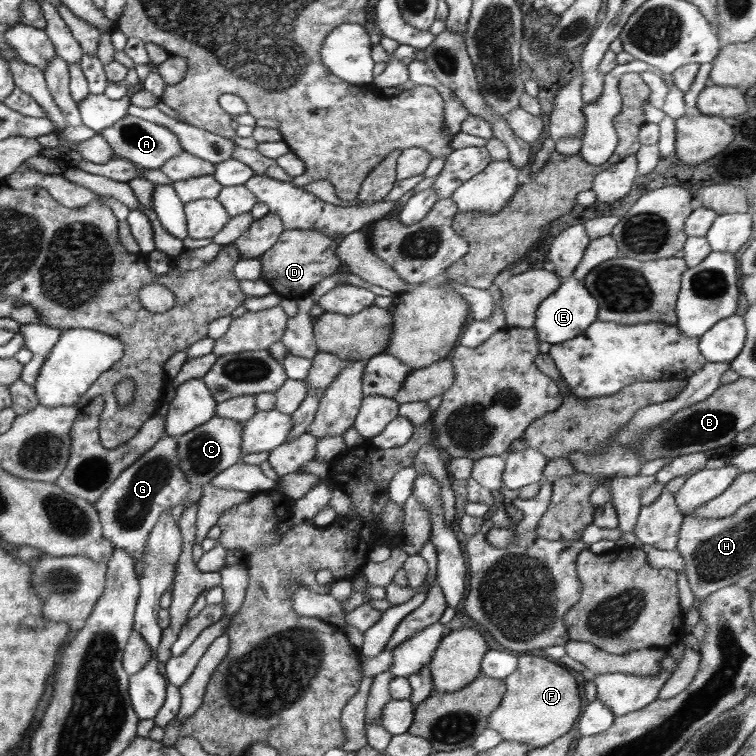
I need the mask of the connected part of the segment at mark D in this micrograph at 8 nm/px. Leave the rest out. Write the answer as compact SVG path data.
M285 230L278 241L262 256L262 280L266 281L273 291L286 299L299 299L308 295L315 284L336 273L341 266L340 258L336 256L338 244L328 236L312 230Z

